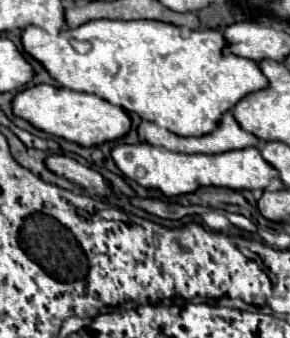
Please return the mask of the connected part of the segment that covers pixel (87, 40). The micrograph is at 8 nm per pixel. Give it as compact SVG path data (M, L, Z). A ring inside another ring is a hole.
M97 19L97 21L89 21L89 23L83 23L81 27L77 29L63 29L59 31L57 35L49 35L47 31L43 31L41 27L35 27L35 25L29 25L23 29L23 35L21 35L21 43L23 43L23 49L33 57L37 59L47 71L49 75L59 81L63 87L67 89L73 89L73 91L83 91L83 93L93 93L117 107L123 107L125 111L129 113L137 113L141 119L147 119L147 121L153 121L157 123L159 127L165 127L169 131L173 131L175 135L181 135L181 137L191 137L191 135L207 135L209 131L213 131L213 127L217 127L217 121L221 119L221 115L225 111L229 111L241 97L245 97L247 93L251 91L259 91L259 89L265 89L267 87L267 79L265 75L261 73L259 65L251 59L243 59L243 57L237 57L237 55L223 55L221 49L225 45L225 39L219 31L189 31L185 27L177 27L173 23L161 23L161 21L109 21L109 19Z

